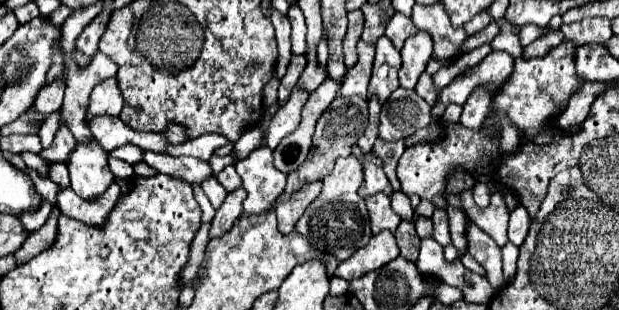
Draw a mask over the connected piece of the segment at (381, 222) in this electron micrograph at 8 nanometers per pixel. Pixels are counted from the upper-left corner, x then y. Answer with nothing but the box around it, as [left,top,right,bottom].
[366,193,402,233]

